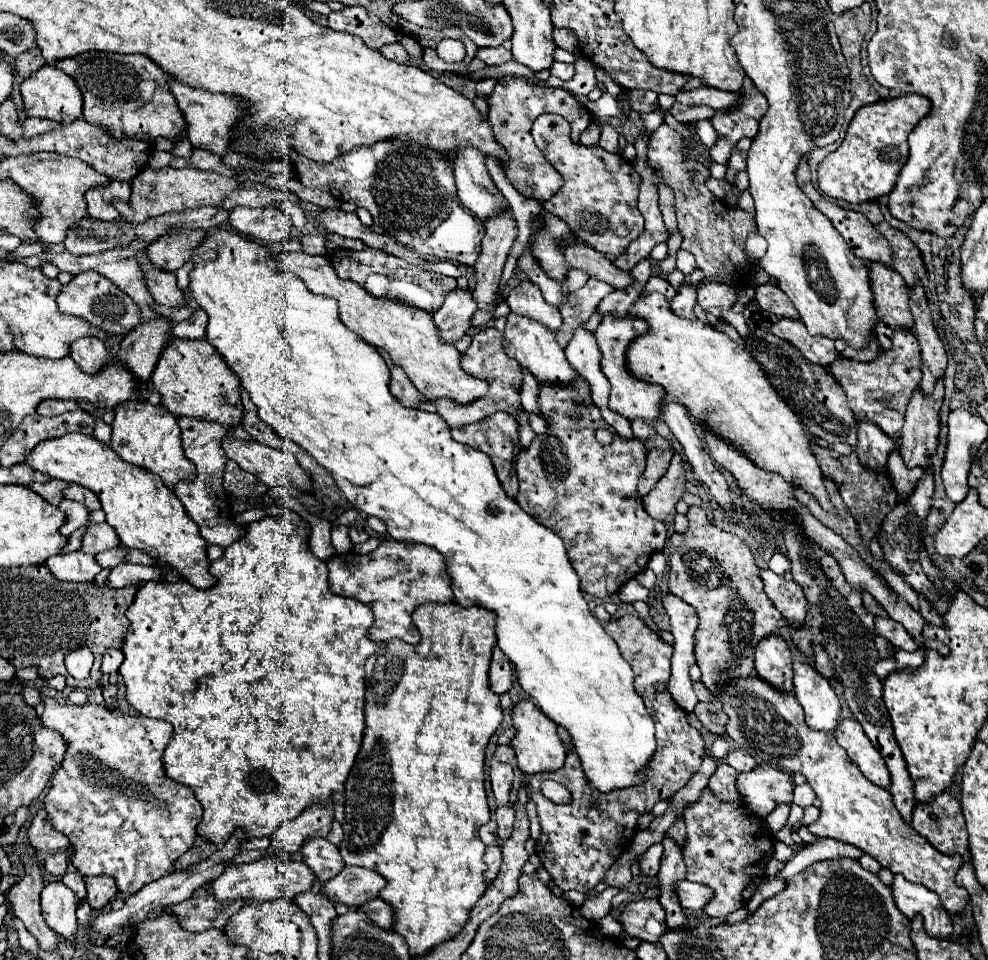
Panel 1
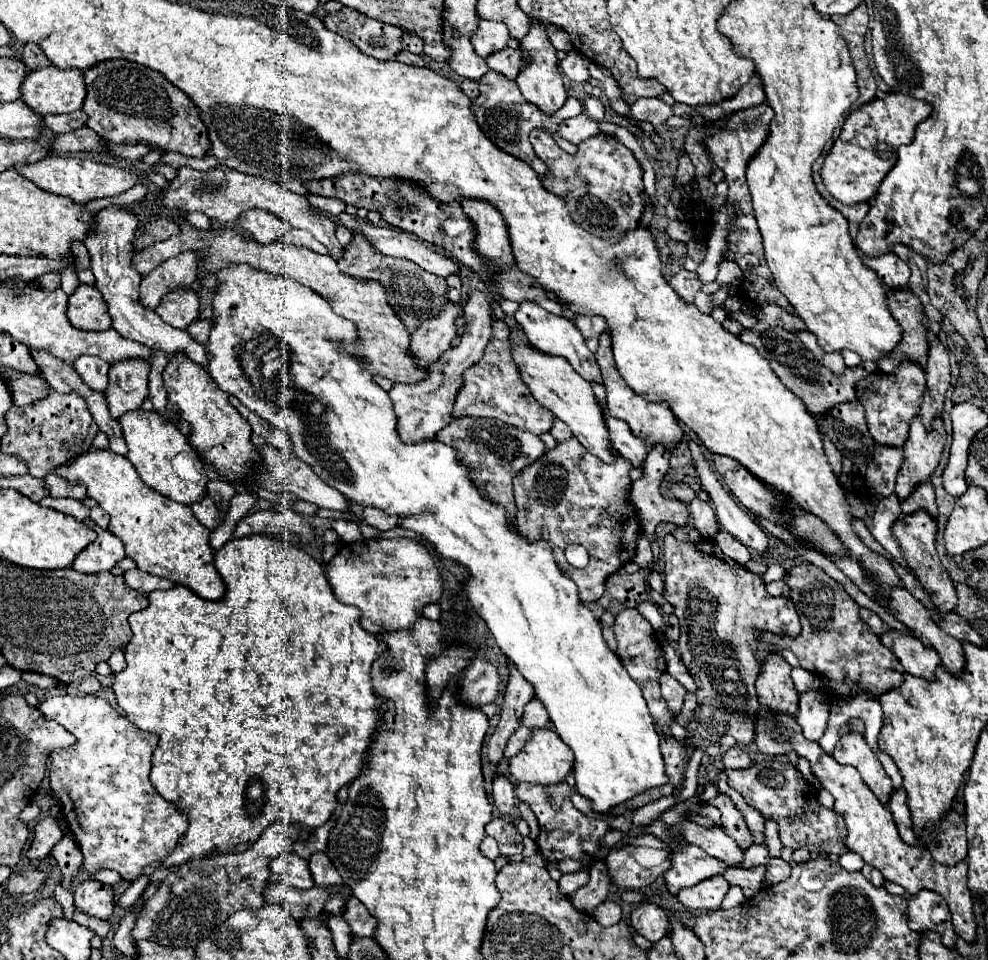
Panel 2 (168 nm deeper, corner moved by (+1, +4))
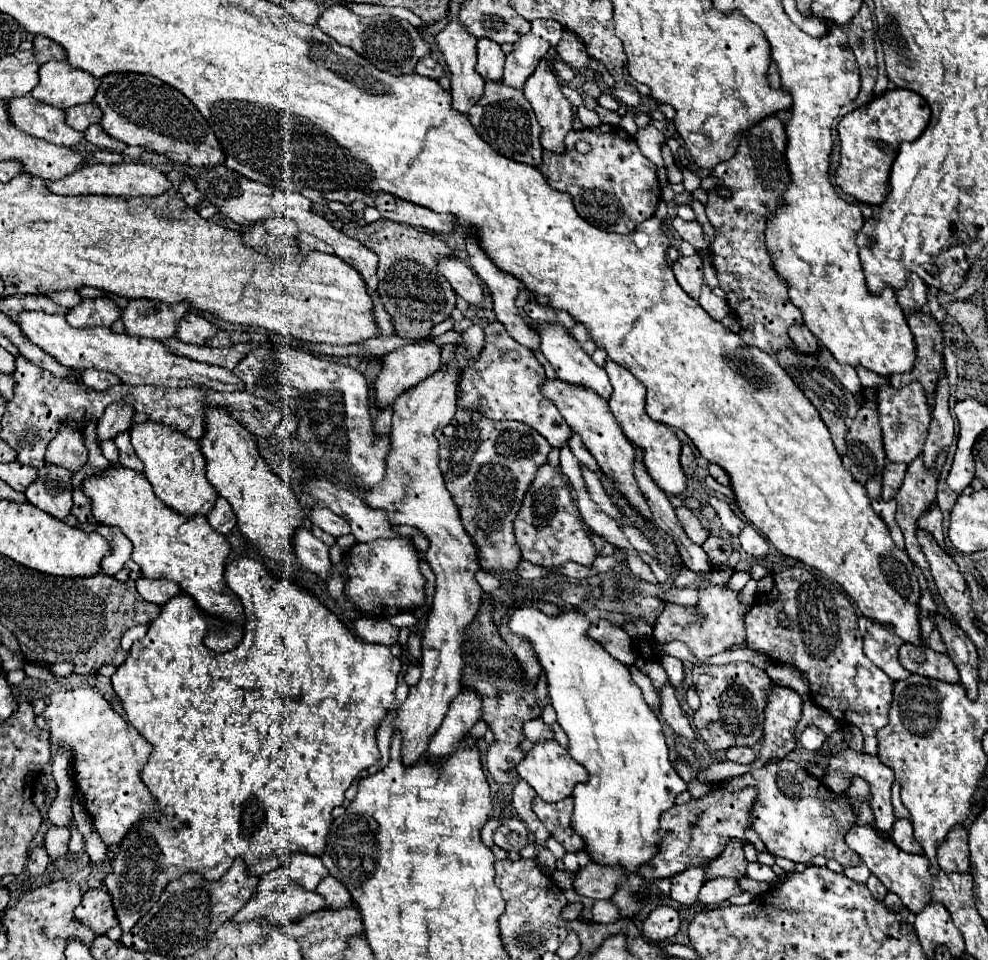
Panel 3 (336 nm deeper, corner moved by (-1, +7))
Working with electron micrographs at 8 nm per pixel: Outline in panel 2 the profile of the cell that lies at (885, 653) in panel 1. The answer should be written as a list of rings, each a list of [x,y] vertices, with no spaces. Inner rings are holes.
[[[814,564],[794,566],[786,572],[784,580],[790,586],[790,598],[800,614],[802,632],[796,638],[764,634],[764,642],[772,642],[780,648],[792,650],[798,656],[802,668],[826,676],[826,680],[830,682],[830,690],[838,698],[854,698],[860,692],[872,692],[878,696],[902,684],[904,668],[900,666],[896,656],[892,656],[892,650],[884,648],[880,636],[876,636],[864,624],[858,614],[860,606],[852,600],[852,596],[840,582],[832,580],[822,568]],[[814,582],[820,582],[822,586],[814,586]]]

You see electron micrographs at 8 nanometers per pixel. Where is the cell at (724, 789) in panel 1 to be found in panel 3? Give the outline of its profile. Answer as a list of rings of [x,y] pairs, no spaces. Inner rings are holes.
[[[730,841],[728,847],[724,849],[724,853],[720,857],[716,857],[708,869],[706,869],[706,877],[704,881],[712,879],[712,877],[730,877],[730,879],[742,879],[746,875],[746,859],[744,859],[744,851],[742,851],[742,843],[740,841]]]

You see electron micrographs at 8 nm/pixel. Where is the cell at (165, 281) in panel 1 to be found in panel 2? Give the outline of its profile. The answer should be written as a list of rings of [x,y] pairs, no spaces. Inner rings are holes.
[[[176,288],[176,292],[164,296],[164,304],[156,308],[156,314],[172,328],[184,330],[198,318],[198,294],[192,288]]]

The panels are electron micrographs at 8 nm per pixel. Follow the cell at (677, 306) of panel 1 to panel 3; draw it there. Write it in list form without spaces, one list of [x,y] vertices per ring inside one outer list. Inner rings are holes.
[[[692,255],[692,257],[680,257],[676,263],[674,263],[674,275],[680,283],[680,287],[692,297],[692,299],[698,299],[698,293],[700,293],[700,285],[702,285],[702,259],[700,255]]]

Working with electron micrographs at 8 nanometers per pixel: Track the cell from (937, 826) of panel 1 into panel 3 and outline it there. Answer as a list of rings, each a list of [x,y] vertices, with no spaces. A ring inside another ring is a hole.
[[[956,825],[948,835],[946,843],[938,847],[938,865],[946,873],[970,873],[970,852],[968,847],[968,833],[962,825]]]

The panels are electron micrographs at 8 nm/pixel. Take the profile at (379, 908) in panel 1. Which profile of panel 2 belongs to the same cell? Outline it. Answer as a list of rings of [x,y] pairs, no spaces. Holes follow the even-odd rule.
[[[350,896],[346,900],[346,906],[344,906],[344,918],[348,920],[350,928],[352,928],[352,934],[356,938],[362,938],[362,936],[374,936],[374,930],[378,926],[378,920],[372,918],[372,914],[364,908],[364,904],[360,904],[360,900],[356,900],[356,896]]]

